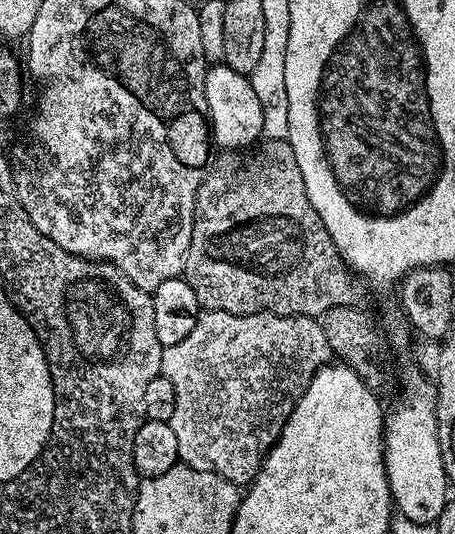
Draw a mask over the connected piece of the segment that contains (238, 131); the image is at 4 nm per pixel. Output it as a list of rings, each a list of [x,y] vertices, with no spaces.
[[[223,63],[213,64],[205,75],[205,97],[210,137],[213,142],[217,141],[221,145],[221,150],[244,151],[261,140],[264,133],[262,103],[258,103],[258,95],[254,95],[254,87],[245,74]]]

